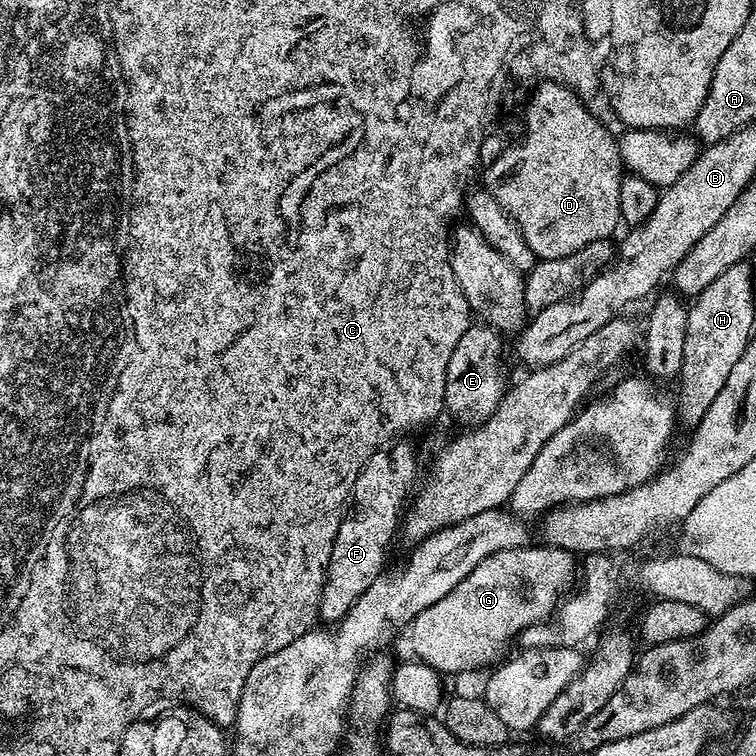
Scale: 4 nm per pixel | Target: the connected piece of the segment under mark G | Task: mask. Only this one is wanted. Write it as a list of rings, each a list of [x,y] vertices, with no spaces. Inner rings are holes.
[[[564,546],[528,547],[507,548],[495,552],[480,563],[466,579],[458,582],[458,586],[454,586],[454,590],[450,590],[446,598],[434,602],[434,606],[416,615],[410,631],[412,648],[416,651],[415,659],[419,663],[429,664],[441,674],[464,672],[467,668],[487,669],[505,655],[504,643],[507,640],[515,641],[521,632],[535,624],[545,623],[555,613],[562,597],[577,583],[577,557]]]

